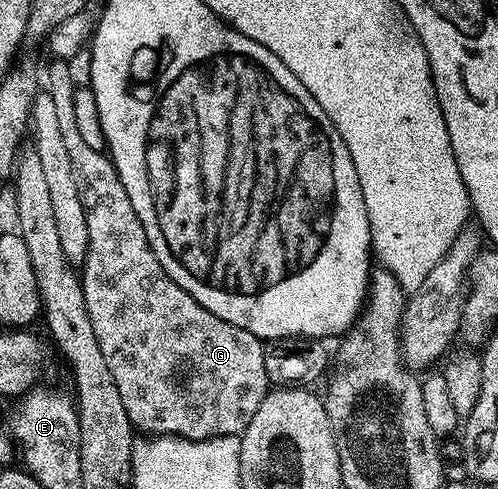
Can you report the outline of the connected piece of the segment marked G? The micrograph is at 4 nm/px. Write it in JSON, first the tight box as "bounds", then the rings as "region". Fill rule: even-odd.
{"bounds":[43,57,271,442],"region":[[[54,57],[49,67],[43,70],[43,86],[55,103],[57,120],[59,123],[59,133],[63,135],[63,141],[67,148],[68,158],[71,159],[71,173],[75,175],[75,188],[79,188],[79,201],[83,204],[83,216],[87,216],[87,256],[83,263],[83,269],[79,272],[81,287],[83,288],[83,300],[87,308],[87,316],[91,320],[91,328],[95,328],[95,340],[99,340],[99,349],[103,351],[103,356],[107,359],[107,368],[111,368],[111,376],[115,376],[115,388],[119,388],[119,396],[123,400],[123,408],[127,408],[127,416],[131,420],[134,431],[145,436],[172,436],[175,438],[194,438],[196,442],[204,438],[218,438],[219,436],[239,436],[251,424],[251,416],[259,412],[259,404],[263,404],[265,395],[271,389],[271,383],[267,376],[267,368],[263,368],[263,352],[265,347],[262,339],[256,338],[249,330],[239,328],[235,324],[227,324],[227,320],[219,320],[215,312],[207,312],[203,304],[191,297],[167,272],[163,272],[163,264],[155,256],[151,244],[147,240],[147,232],[143,232],[143,224],[131,208],[131,200],[127,200],[127,188],[117,175],[117,169],[113,166],[113,160],[108,153],[99,152],[86,145],[82,139],[82,134],[78,131],[78,122],[75,121],[75,92],[77,86],[73,82],[73,70],[68,61],[64,58]]]}

